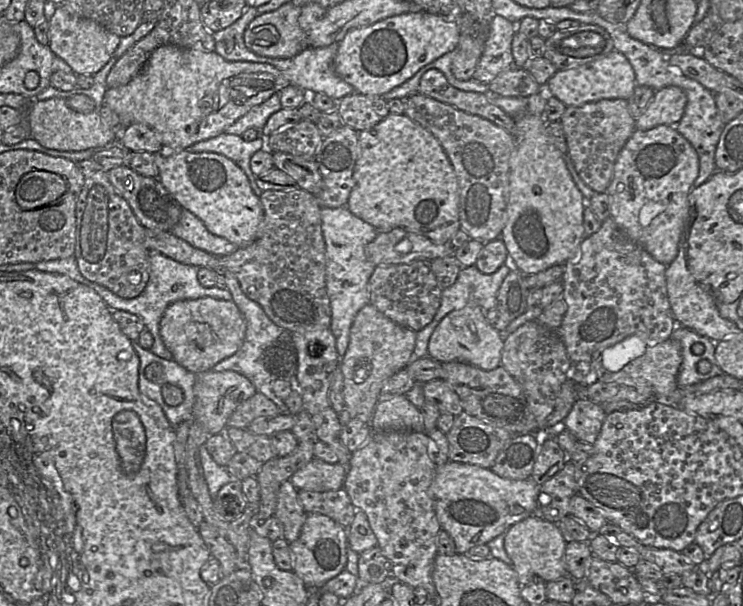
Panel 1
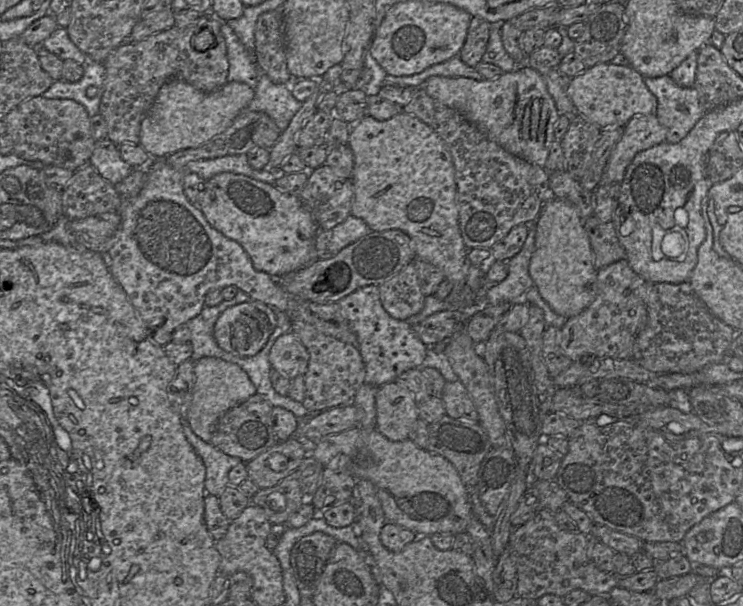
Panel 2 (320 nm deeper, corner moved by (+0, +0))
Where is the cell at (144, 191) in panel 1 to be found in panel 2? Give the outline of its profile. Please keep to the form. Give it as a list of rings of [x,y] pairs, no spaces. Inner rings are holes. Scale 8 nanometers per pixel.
[[[108,137],[95,142],[89,164],[113,185],[121,182],[133,170],[133,167],[122,159],[118,146]]]

